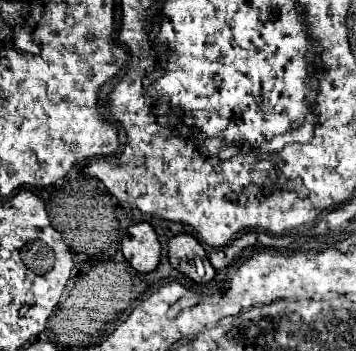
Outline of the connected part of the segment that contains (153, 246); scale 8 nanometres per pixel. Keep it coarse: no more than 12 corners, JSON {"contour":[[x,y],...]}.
{"contour":[[150,223],[128,227],[122,253],[138,273],[160,261]]}

